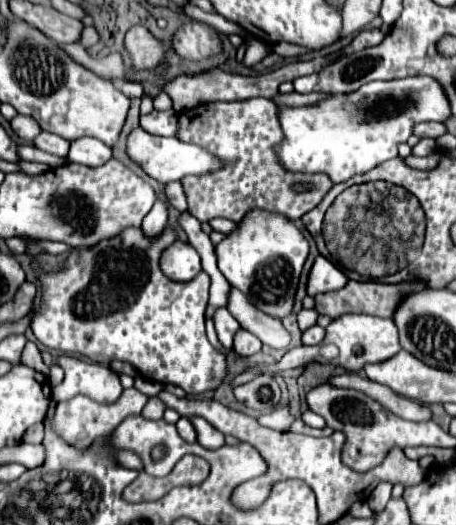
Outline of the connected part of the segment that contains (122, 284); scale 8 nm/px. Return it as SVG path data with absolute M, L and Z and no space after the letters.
M166 226L160 236L146 236L142 228L126 228L122 234L100 240L96 246L70 250L64 264L54 272L36 272L42 288L42 302L30 328L38 342L62 354L86 356L98 364L112 360L130 362L146 380L160 384L176 384L188 396L216 390L228 376L226 356L216 352L206 338L204 310L208 302L208 274L188 282L174 282L160 270L162 250L178 240L174 226Z

